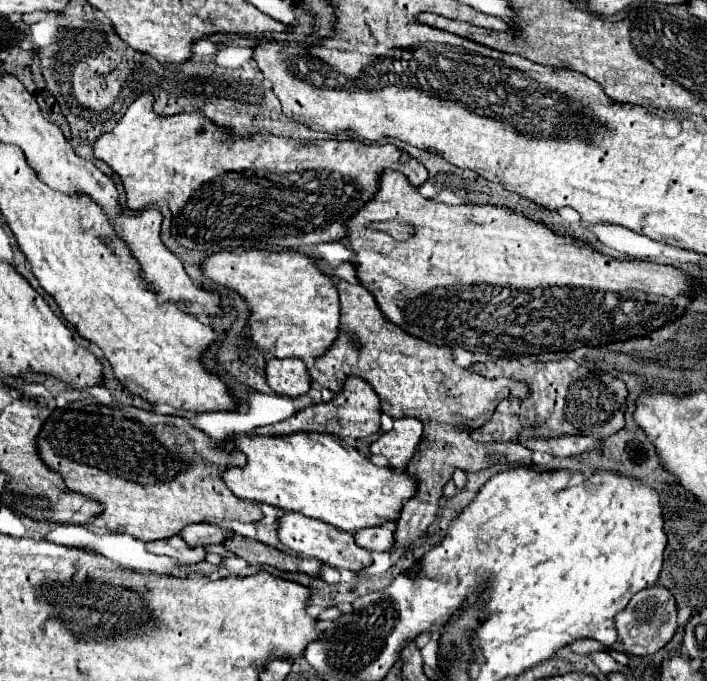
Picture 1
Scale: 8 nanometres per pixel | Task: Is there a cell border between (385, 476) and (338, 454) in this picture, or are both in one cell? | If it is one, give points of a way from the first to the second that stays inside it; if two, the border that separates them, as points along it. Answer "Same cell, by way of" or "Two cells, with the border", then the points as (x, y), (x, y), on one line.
Same cell, by way of (358, 467)

